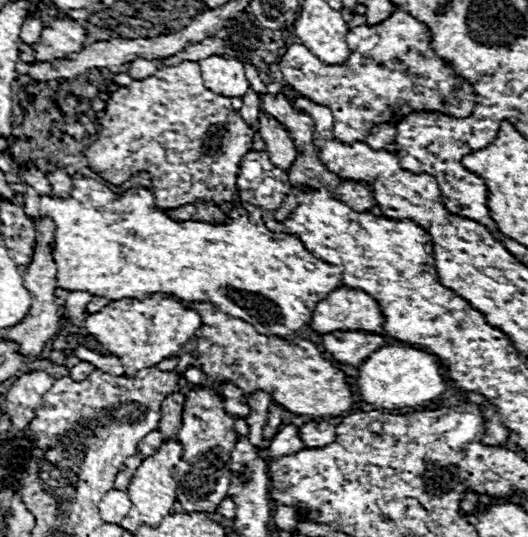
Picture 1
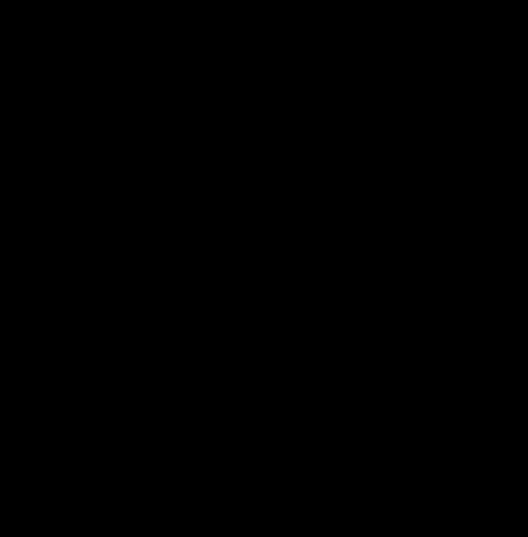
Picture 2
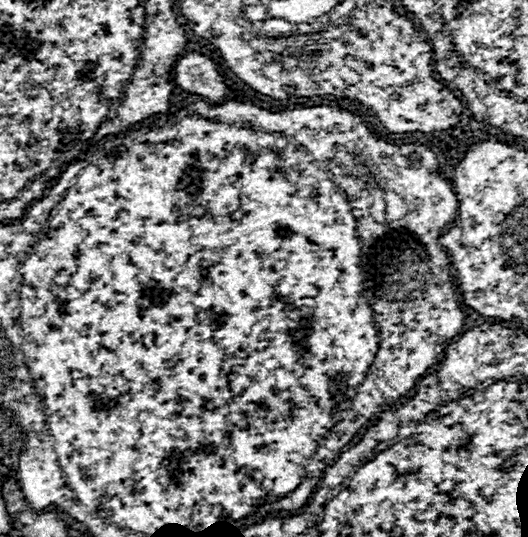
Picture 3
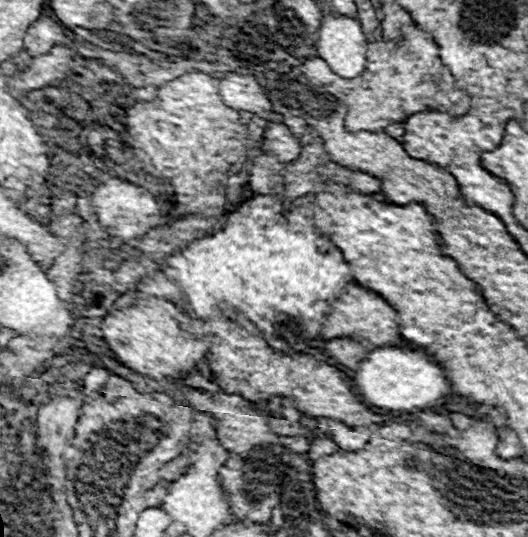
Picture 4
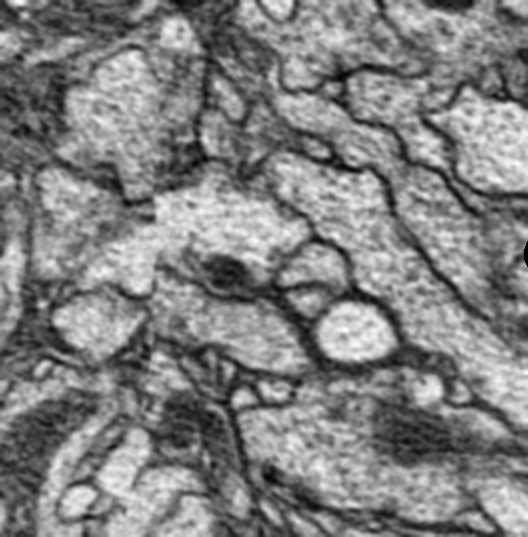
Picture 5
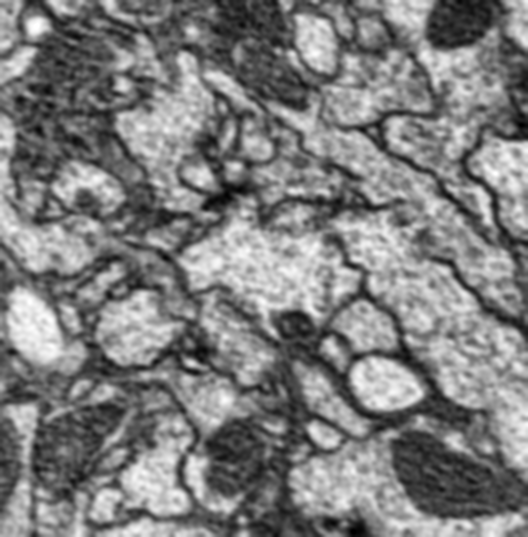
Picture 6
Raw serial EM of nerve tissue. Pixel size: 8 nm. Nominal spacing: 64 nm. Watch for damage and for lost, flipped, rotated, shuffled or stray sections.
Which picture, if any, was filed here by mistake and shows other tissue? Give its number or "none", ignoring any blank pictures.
3

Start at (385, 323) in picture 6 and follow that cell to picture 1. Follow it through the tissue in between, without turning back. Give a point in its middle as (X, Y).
(346, 311)

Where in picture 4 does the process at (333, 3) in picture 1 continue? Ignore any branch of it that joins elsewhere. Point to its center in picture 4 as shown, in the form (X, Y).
(342, 1)

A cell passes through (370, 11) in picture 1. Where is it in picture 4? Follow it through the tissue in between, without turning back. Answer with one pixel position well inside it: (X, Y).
(395, 21)

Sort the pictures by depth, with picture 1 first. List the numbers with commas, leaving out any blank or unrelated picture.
1, 5, 4, 6

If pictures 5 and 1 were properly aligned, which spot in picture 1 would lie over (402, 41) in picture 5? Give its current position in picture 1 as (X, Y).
(451, 84)

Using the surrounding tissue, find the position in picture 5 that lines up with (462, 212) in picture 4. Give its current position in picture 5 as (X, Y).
(407, 169)

